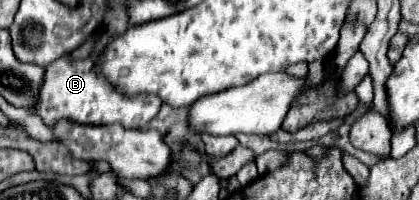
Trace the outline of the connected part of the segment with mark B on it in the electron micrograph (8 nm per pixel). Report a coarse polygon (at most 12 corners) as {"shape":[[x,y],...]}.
{"shape":[[86,60],[46,66],[36,112],[52,126],[146,128],[158,96],[122,96]]}

